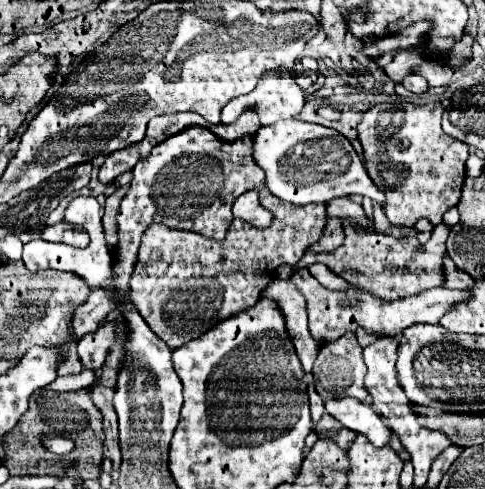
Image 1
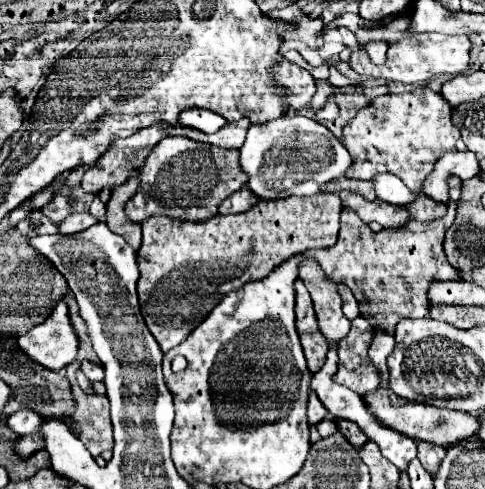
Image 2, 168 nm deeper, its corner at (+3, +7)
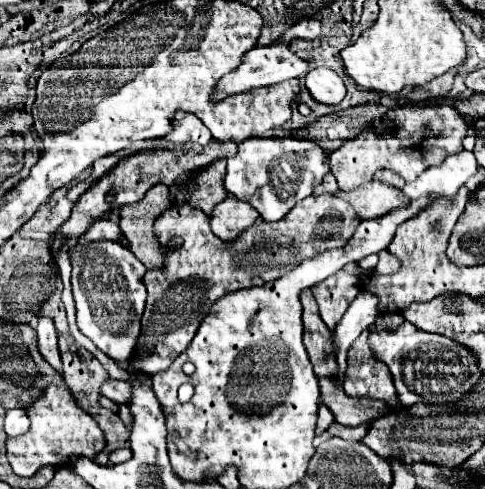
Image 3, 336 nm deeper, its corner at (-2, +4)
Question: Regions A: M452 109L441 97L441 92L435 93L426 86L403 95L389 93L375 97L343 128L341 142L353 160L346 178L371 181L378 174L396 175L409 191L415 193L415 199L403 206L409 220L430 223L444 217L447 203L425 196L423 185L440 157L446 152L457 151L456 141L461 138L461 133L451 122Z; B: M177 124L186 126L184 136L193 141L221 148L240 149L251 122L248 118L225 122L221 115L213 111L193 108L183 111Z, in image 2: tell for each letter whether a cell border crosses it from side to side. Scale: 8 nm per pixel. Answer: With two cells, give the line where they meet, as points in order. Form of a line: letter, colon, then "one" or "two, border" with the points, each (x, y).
A: one
B: two, border (227, 124), (211, 133), (199, 130), (194, 126), (186, 126)

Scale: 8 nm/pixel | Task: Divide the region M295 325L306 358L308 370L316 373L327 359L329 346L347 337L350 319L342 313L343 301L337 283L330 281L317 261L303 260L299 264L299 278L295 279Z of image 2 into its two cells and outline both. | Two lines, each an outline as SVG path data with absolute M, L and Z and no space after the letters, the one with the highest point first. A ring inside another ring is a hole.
M303 260L299 264L299 279L310 293L320 333L329 346L347 337L350 319L342 313L343 301L338 294L337 283L330 281L317 261Z
M296 278L295 289L295 325L300 344L306 358L308 370L316 373L327 359L329 343L324 334L320 333L310 293L304 282Z

